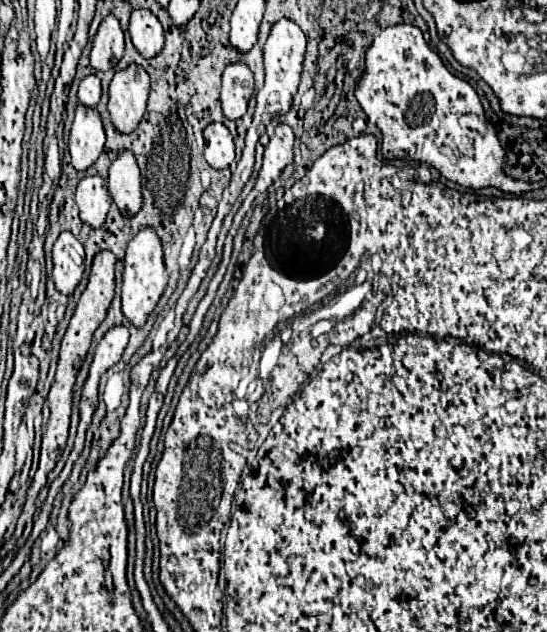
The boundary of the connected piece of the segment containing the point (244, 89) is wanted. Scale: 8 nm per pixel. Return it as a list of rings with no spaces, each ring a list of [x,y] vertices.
[[[244,63],[226,65],[222,73],[220,103],[228,119],[240,119],[246,113],[248,101],[254,91],[254,75]]]

